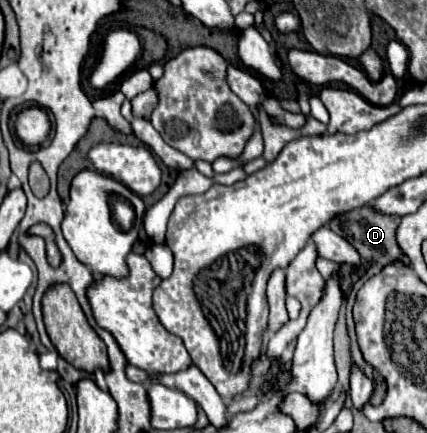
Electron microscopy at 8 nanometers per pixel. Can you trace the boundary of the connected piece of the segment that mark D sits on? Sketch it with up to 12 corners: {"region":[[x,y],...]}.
{"region":[[370,207],[332,219],[366,261],[386,267],[404,259],[398,215]]}

